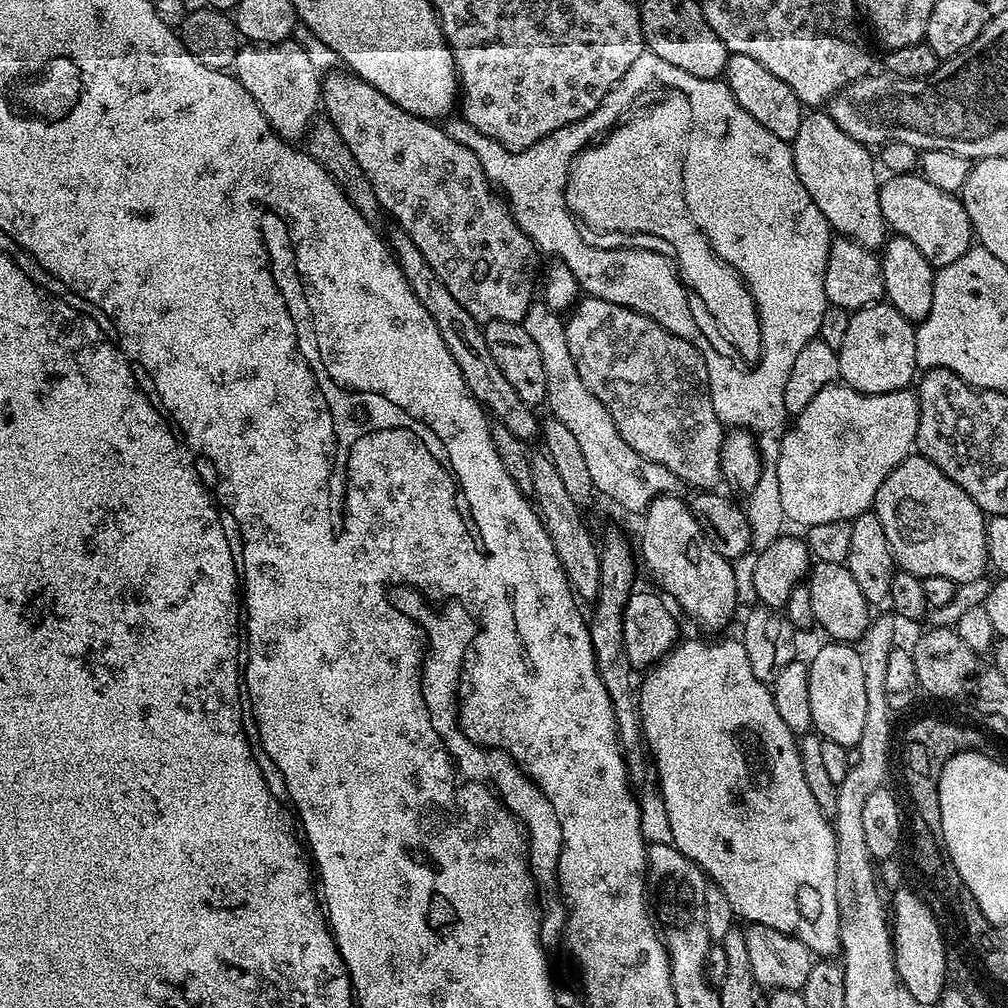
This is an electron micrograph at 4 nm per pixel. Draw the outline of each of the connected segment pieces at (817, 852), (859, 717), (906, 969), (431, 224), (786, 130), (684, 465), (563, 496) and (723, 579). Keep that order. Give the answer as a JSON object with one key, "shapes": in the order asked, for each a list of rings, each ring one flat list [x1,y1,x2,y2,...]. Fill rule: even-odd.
{"shapes":[[[681,639,659,664,647,669,645,676,648,677,645,680,643,677,638,684,640,730,654,765,659,799,660,796,664,799,664,816,668,819,669,830,672,831,671,843,682,854,686,854,686,858,696,863,711,883,721,888,740,920,744,919,748,924,770,926,782,934,793,936,817,957,835,957,840,952,840,907,836,893,836,867,840,850,836,846,836,829,833,821,825,816,818,802,814,800,814,794,810,794,810,786,806,786,797,733,792,732,786,722,782,722,778,706,774,706,771,687,754,678,754,670,750,670,750,658,746,658,743,643,739,639,716,640,713,644,708,640]],[[828,642,808,664,810,674,810,714,813,729,823,739,852,748,859,745,862,726,866,723,866,687,861,659,848,642]],[[911,887,900,888,890,900,890,929,892,950,896,959,896,973,905,993,920,1004,934,1006,939,1002,948,980,948,954,944,929,927,903]],[[332,70,323,77,320,99,323,115,335,126,338,134,342,134,342,142,346,142,346,146,350,146,350,154,354,154,354,158,358,158,358,164,362,166,366,178,373,186,381,209,385,213,388,211,396,219,393,221,398,227,406,230,406,234,410,234,410,238,414,238,414,246,418,246,418,250,422,250,422,258,426,258,426,262,430,262,430,270,434,270,434,274,438,274,438,278,442,278,442,286,446,286,446,290,450,290,450,294,454,294,454,298,458,298,458,302,462,302,462,306,466,306,468,313,478,321,501,320,515,324,524,321,526,310,534,302,535,296,532,295,535,292,537,295,538,292,538,272,536,276,538,249,536,243,516,225,516,219,509,212,507,203,494,191,488,175,482,170,482,162,478,162,478,158,474,158,474,150,462,146,462,142,454,142,454,138,450,138,450,134,446,134,439,123,424,120,420,116,402,111,397,104,390,102,390,98,386,98,386,94,382,94,374,86,370,86,370,82,366,82,360,76,353,76,348,70]],[[733,52,728,57,722,79,734,94,738,106,742,106,742,110,746,110,754,122,762,122,770,134,789,142,798,134,798,126,802,126,802,118,806,115,805,105,800,103,798,94,794,94,794,90,790,90,782,78,770,74,762,62,749,58,747,54]],[[585,295,567,313,564,320,566,343,576,363,582,382,606,406,618,434,630,450,638,450,642,458,666,466,676,475,677,481,693,484,696,490,712,490,721,483,720,459,726,435,725,425,720,423,714,410,708,362,687,338,678,338,667,332,641,312,630,310,621,304,606,302,597,296]],[[537,450,531,453,530,474,534,481,531,499,536,511,540,513,544,529,550,534,550,542,554,542,554,550,562,562,572,591,581,601,595,602,602,582,600,550,597,537,592,537,588,524,584,521,585,513,576,505,574,498,570,498,566,485,558,475,558,470,554,470,554,462,550,462,547,452]],[[665,494,654,498,648,511,643,513,644,525,640,528,638,552,643,567,645,564,652,571,653,578,665,588,663,591,680,603,679,611,693,616,702,627,716,632,731,622,738,609,734,564,722,558,722,554,718,554,706,538,689,501,679,500,678,497,676,494]]]}

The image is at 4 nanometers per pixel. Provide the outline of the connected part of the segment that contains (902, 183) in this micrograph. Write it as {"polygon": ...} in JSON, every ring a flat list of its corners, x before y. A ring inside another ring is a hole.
{"polygon":[[892,174,887,178,889,180,885,179,880,186,882,218,895,235,910,238,910,242,922,250,922,258,926,258,933,269,950,266,950,262,973,247,972,223,962,202,953,193,930,186,930,182,919,174]]}

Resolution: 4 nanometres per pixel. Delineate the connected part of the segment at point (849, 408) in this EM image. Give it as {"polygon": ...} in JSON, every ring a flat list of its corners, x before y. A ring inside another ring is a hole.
{"polygon":[[834,383,823,387,809,406,795,417,780,441,775,473,785,519,807,528,832,521,850,522,869,511,882,482,897,465,911,455,915,447,919,417,919,397,908,388,886,394,867,395,865,392,854,391,845,384]]}

